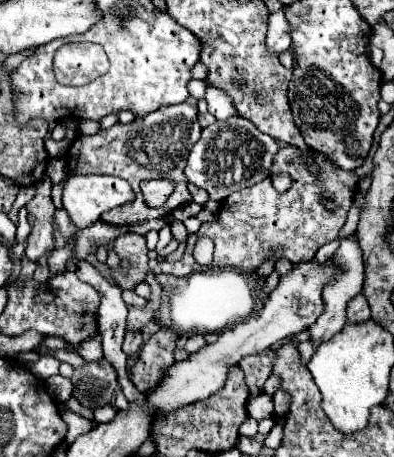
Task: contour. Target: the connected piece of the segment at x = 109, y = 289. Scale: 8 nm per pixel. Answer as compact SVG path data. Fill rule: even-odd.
M77 262L77 276L79 276L81 280L93 284L95 290L99 292L101 302L99 302L97 318L99 318L99 330L101 330L101 334L103 334L103 354L105 354L105 360L109 360L109 362L115 366L115 370L117 370L117 374L119 374L119 384L121 384L121 388L123 388L125 398L127 398L129 402L141 404L145 398L143 398L143 394L137 392L135 386L131 384L131 380L129 380L129 376L127 376L127 368L125 368L125 366L127 366L127 356L125 356L125 352L121 350L123 336L125 336L125 320L127 320L127 304L125 304L123 298L121 298L121 288L119 288L117 284L113 284L113 282L107 282L89 262Z

